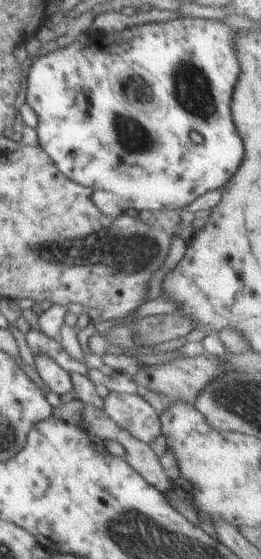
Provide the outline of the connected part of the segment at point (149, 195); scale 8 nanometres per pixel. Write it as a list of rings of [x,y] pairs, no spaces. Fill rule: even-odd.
[[[179,17],[162,24],[146,23],[140,25],[131,25],[131,27],[116,31],[114,34],[103,34],[93,31],[92,33],[78,38],[78,42],[72,42],[70,48],[57,48],[51,53],[40,54],[33,59],[29,73],[25,75],[26,79],[26,103],[34,110],[38,118],[35,130],[38,135],[39,146],[46,154],[50,156],[53,163],[57,166],[58,172],[62,173],[68,180],[80,187],[88,187],[93,192],[108,194],[114,200],[120,200],[124,208],[134,208],[134,210],[176,210],[188,206],[192,200],[198,196],[224,188],[225,184],[235,175],[239,169],[245,155],[245,146],[240,138],[234,120],[232,120],[231,100],[234,98],[234,92],[239,82],[241,66],[237,57],[235,39],[237,31],[224,23],[216,23],[210,19],[200,17]],[[196,130],[204,136],[202,146],[194,146],[190,140],[190,132]]]

